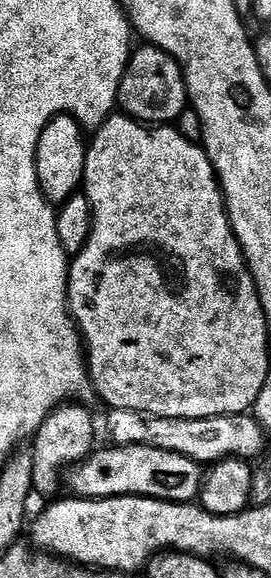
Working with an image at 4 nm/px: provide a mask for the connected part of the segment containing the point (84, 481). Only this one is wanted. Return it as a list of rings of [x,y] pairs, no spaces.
[[[138,444],[130,448],[108,447],[102,452],[92,451],[81,463],[68,469],[67,480],[69,476],[69,488],[73,491],[70,493],[74,497],[106,500],[112,496],[146,496],[176,504],[187,504],[200,497],[203,468],[191,458]]]

